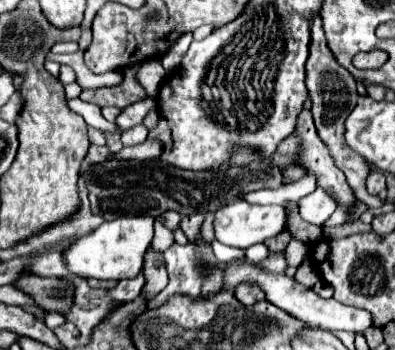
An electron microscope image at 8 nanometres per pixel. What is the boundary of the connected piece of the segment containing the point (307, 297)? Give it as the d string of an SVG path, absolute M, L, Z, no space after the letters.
M228 261L226 267L224 267L224 273L226 273L226 289L234 289L238 287L240 283L250 283L250 285L256 285L264 291L266 295L266 301L270 301L272 305L284 309L286 313L290 313L292 317L312 325L312 327L318 327L318 329L326 329L326 331L336 331L336 329L344 329L344 331L352 331L352 333L362 333L366 331L368 327L372 327L372 315L368 311L362 311L358 307L348 307L348 305L342 305L334 299L322 299L318 297L312 289L300 285L296 279L290 279L286 275L276 275L276 273L270 273L270 271L264 271L260 265L256 263L248 263L248 261Z

